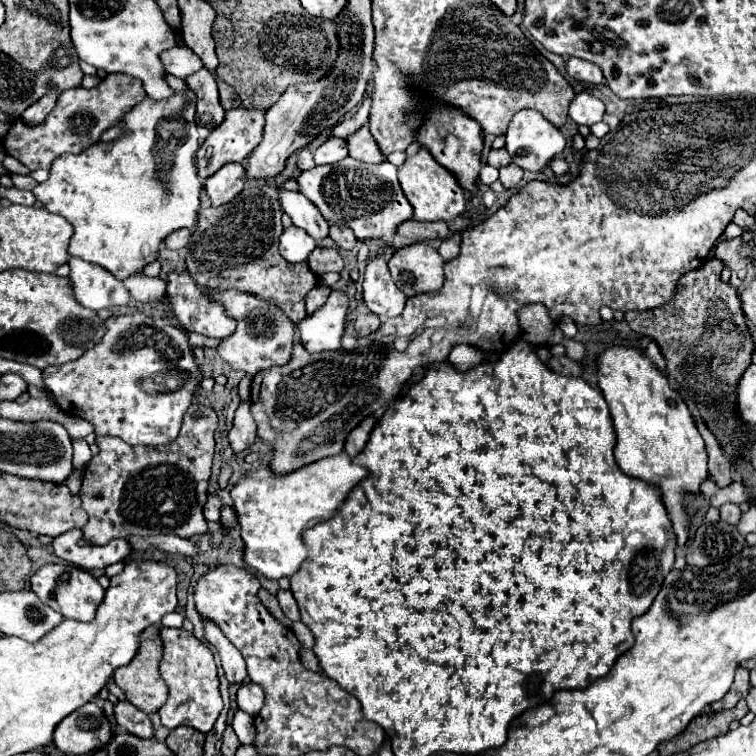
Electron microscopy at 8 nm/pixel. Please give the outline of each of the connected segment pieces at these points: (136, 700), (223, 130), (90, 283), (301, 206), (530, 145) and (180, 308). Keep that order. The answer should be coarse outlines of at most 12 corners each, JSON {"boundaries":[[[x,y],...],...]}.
{"boundaries":[[[159,628],[139,634],[129,666],[117,668],[115,684],[147,714],[167,700],[159,676],[163,648]],[[229,110],[195,154],[207,180],[261,142],[263,112]],[[71,258],[77,302],[121,306],[131,294],[105,268]],[[277,186],[281,208],[315,240],[327,220],[301,192]],[[519,110],[507,152],[523,170],[543,170],[565,138],[537,110]],[[169,272],[173,312],[187,332],[225,338],[233,320],[187,272]]]}

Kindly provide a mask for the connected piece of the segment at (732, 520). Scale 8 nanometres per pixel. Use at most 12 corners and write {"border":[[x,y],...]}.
{"border":[[735,504],[721,506],[721,520],[737,526],[741,512]]}

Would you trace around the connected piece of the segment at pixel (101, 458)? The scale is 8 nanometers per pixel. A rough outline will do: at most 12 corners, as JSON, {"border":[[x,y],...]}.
{"border":[[193,402],[173,444],[99,436],[83,536],[207,534],[217,416]]}

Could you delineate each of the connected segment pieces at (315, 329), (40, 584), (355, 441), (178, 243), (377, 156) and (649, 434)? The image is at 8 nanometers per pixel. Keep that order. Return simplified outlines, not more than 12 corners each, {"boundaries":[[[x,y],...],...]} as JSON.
{"boundaries":[[[333,290],[299,322],[309,354],[341,348],[349,298]],[[45,564],[31,590],[65,618],[89,622],[103,586],[73,564]],[[373,416],[365,418],[345,440],[347,456],[355,456],[367,444],[375,426]],[[187,228],[175,230],[165,238],[169,250],[181,250],[187,246]],[[367,126],[347,136],[349,156],[359,162],[385,160]],[[633,346],[597,356],[615,460],[659,484],[677,546],[707,452],[683,396]]]}

